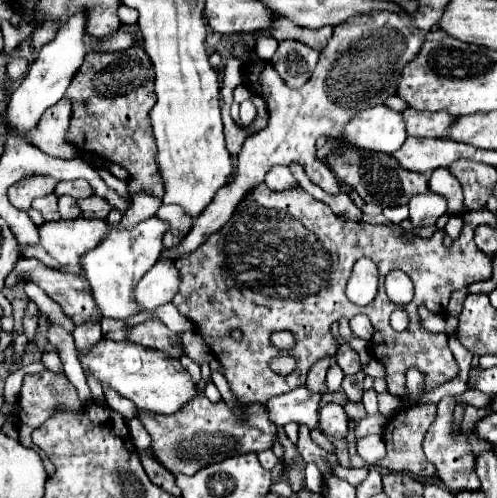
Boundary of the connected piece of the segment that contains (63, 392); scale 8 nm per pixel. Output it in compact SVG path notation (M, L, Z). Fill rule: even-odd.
M41 371L41 373L33 373L33 375L25 375L23 379L23 387L19 393L19 401L17 401L17 429L19 429L19 443L30 448L34 448L31 439L33 429L37 429L39 425L45 423L45 419L49 419L53 415L53 411L63 405L71 411L77 409L79 395L77 389L67 381L67 377L63 373L55 373L55 371Z

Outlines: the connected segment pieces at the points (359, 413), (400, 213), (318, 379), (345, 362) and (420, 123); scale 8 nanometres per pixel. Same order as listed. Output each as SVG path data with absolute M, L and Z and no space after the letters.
M347 401L347 403L345 403L345 411L351 415L353 423L359 423L359 421L365 417L365 407L363 407L363 403Z
M393 207L393 209L383 209L383 215L391 221L403 221L409 217L409 207Z
M327 357L327 359L317 361L317 363L311 367L311 371L307 373L307 383L305 383L305 387L307 387L309 391L313 391L313 393L321 393L321 395L327 393L325 373L327 373L327 369L329 369L333 363L335 363L333 357Z
M341 345L337 351L337 365L343 369L345 375L353 375L361 369L361 361L355 349L351 349L349 345Z
M407 109L403 111L407 133L413 137L437 137L437 139L449 139L449 123L453 123L453 115L447 111L417 111Z

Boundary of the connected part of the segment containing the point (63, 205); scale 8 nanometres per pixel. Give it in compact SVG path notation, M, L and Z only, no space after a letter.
M59 199L59 213L61 219L77 219L79 209L75 205L75 199Z

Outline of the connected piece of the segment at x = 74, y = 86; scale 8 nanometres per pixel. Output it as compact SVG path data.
M129 47L115 53L87 53L67 89L67 97L73 101L67 139L83 155L91 153L103 161L123 165L133 173L133 189L145 187L145 191L153 191L153 195L161 199L161 175L157 173L153 129L149 123L149 111L155 103L153 79L153 63L143 47Z

